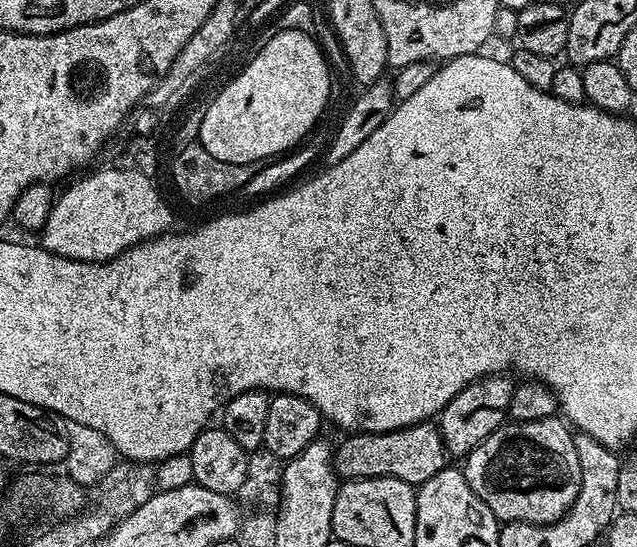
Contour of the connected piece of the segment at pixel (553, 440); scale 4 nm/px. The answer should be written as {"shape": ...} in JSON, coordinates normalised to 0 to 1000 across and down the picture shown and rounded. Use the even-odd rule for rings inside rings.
{"shape":[[[873,761],[835,771],[797,770],[766,797],[725,846],[727,868],[736,878],[736,892],[755,907],[755,914],[774,936],[785,956],[835,954],[862,958],[884,945],[906,903],[912,899],[912,841],[906,841],[903,793],[882,762]]]}

